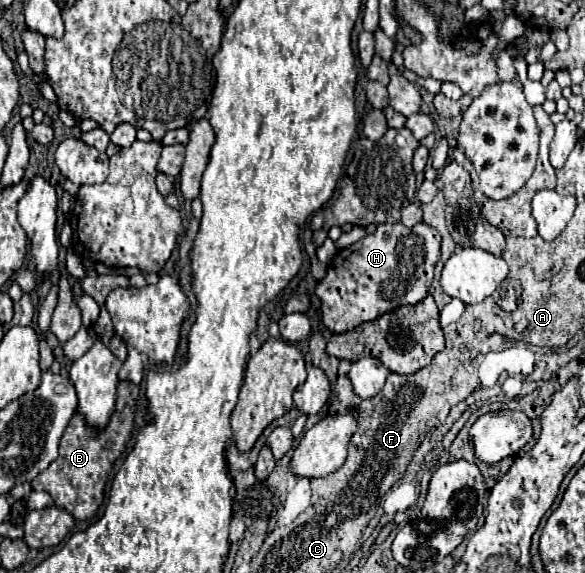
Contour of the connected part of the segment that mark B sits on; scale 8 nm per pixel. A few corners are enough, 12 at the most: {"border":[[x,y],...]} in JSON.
{"border":[[119,382],[105,428],[71,418],[31,486],[77,520],[103,502],[133,428],[139,386]]}

